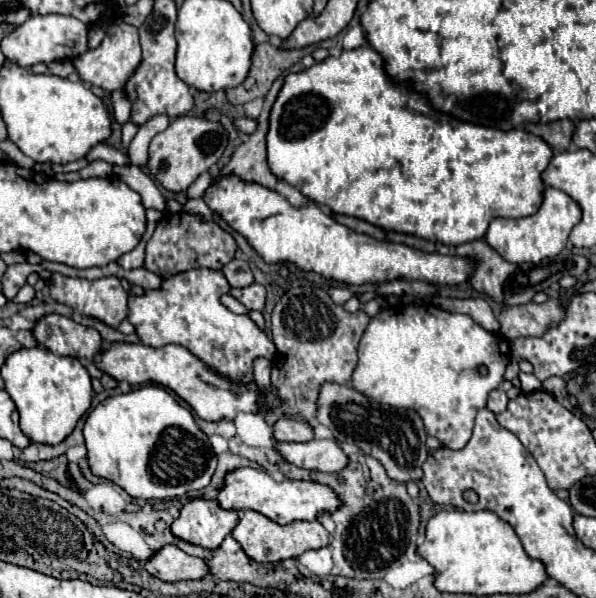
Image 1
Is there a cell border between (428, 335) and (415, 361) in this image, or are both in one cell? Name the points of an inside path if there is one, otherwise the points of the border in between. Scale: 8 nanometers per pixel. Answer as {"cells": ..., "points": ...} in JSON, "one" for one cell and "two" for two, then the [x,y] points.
{"cells":"one","points":[[425,349]]}

